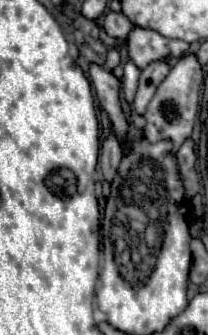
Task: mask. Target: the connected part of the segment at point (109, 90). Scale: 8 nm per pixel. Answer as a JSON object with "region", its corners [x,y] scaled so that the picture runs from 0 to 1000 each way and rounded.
{"region":[[[457,188],[428,194],[428,224],[438,224],[438,242],[447,242],[447,260],[457,260],[457,278],[466,278],[486,319],[514,331],[582,433],[601,433],[601,415],[611,415],[601,397],[611,397],[620,373],[611,373],[611,355],[601,355],[601,337],[582,319],[582,248],[572,248],[572,236]]]}

